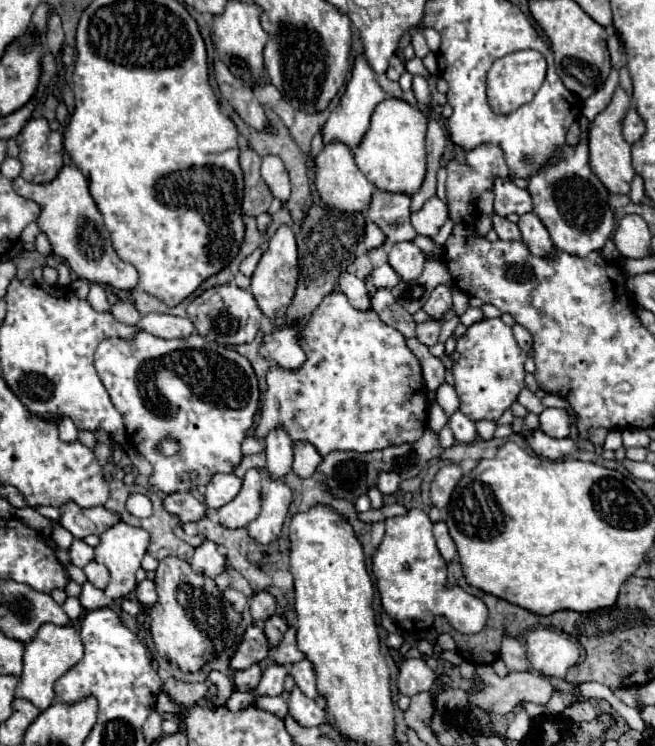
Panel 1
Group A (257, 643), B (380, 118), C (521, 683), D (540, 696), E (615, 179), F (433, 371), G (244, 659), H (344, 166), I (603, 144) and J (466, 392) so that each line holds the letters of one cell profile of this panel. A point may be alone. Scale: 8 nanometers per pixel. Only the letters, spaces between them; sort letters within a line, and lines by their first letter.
A G
B
C D
E I
F
H
J

